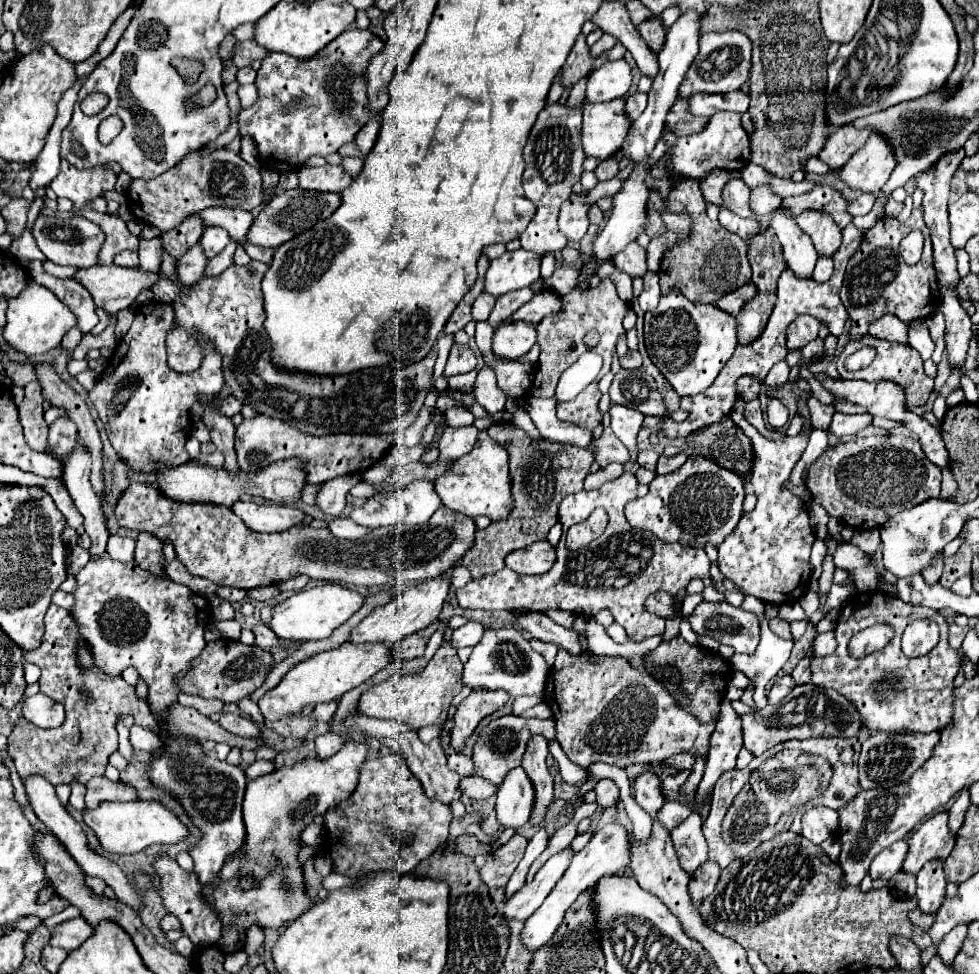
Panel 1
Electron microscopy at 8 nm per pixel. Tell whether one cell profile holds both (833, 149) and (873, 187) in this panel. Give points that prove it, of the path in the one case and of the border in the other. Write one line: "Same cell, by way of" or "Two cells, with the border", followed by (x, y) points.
Two cells, with the border (839, 171), (843, 168), (843, 165), (856, 152), (858, 152), (858, 150), (860, 150), (862, 146), (864, 146), (872, 132)

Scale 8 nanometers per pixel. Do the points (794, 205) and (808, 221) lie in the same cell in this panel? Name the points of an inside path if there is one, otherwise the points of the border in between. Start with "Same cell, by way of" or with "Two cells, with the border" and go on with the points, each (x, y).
Two cells, with the border (796, 219), (802, 212), (807, 212), (808, 210), (824, 211), (832, 216), (832, 220), (835, 220), (837, 227), (840, 227), (841, 230)

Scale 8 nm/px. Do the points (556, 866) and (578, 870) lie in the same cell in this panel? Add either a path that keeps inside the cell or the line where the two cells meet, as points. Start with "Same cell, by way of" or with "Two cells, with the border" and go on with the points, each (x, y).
Two cells, with the border (523, 921), (532, 916), (544, 903), (552, 888), (555, 888), (558, 880), (568, 869), (575, 854)

